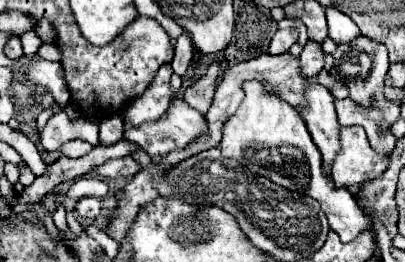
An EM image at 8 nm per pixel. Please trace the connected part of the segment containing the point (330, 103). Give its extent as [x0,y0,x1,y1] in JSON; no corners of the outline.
[298,83,340,175]

